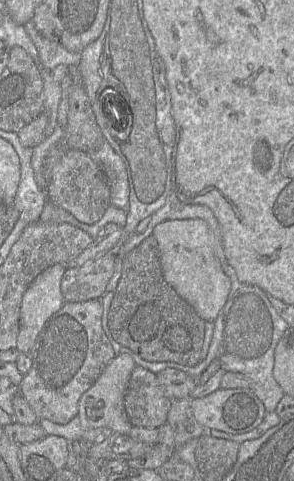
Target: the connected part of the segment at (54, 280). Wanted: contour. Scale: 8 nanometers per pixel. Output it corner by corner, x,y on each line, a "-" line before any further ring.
55,264
41,272
23,295
16,349
27,354
45,323
65,304
61,280
67,264

